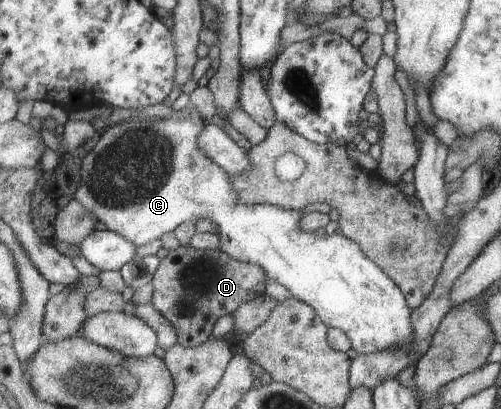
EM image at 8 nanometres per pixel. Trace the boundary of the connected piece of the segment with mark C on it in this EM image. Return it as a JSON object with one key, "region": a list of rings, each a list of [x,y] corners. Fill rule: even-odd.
{"region":[[[194,110],[194,114],[184,119],[175,118],[174,114],[168,118],[130,118],[105,128],[95,147],[83,158],[82,184],[76,192],[76,199],[93,211],[110,231],[124,235],[136,246],[158,240],[162,234],[173,232],[180,224],[190,222],[193,218],[208,218],[218,226],[219,250],[240,262],[262,266],[272,281],[288,288],[295,299],[312,306],[329,327],[346,332],[358,354],[377,353],[414,344],[413,309],[395,279],[368,258],[359,243],[343,233],[318,237],[310,230],[302,230],[300,220],[307,215],[302,210],[268,203],[243,202],[232,182],[232,175],[204,154],[199,146],[200,134],[206,125],[203,116]]]}

